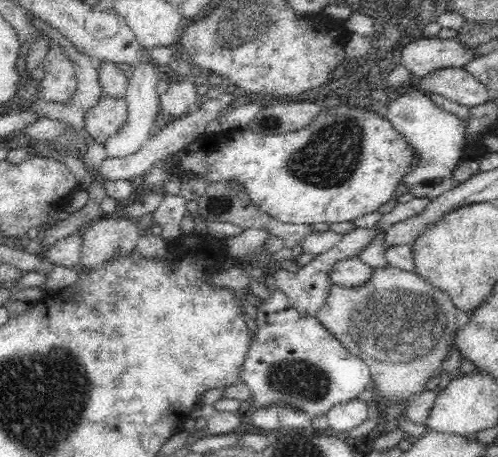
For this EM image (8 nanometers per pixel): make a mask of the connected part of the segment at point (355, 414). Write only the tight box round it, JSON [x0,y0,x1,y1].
[326,398,371,434]

